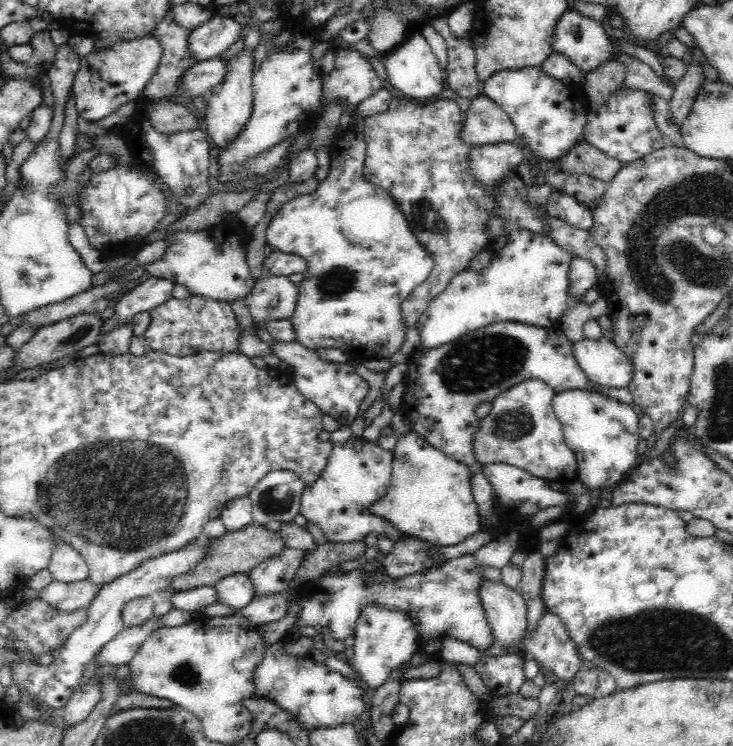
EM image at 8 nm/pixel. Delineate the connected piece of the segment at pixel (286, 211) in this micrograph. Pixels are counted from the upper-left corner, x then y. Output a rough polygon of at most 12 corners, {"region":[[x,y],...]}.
{"region":[[350,127],[266,243],[307,260],[289,321],[350,362],[404,344],[434,259]]}

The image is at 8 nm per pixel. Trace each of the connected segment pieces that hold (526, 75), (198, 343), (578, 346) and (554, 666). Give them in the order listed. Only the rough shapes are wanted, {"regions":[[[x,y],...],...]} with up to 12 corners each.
{"regions":[[[541,64],[498,71],[482,94],[513,120],[529,157],[583,140],[572,85]],[[189,294],[149,310],[152,351],[238,353],[228,300]],[[612,341],[573,343],[580,368],[602,387],[625,388],[630,361]],[[559,616],[523,641],[561,684],[588,665]]]}

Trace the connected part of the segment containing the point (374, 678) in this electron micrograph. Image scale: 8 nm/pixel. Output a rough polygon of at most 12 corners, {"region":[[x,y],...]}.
{"region":[[362,609],[350,664],[372,690],[421,649],[414,623]]}

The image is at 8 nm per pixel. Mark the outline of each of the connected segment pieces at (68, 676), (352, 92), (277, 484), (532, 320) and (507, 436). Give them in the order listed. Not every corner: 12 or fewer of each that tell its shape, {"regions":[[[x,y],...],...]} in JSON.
{"regions":[[[201,536],[102,585],[56,662],[15,661],[25,700],[62,709],[84,666],[125,628],[124,605],[206,558]],[[336,50],[323,96],[356,106],[386,85],[360,52]],[[272,470],[248,496],[253,523],[291,523],[305,484]],[[510,231],[417,322],[436,348],[494,323],[557,326],[573,257]],[[524,380],[492,401],[475,434],[478,462],[564,485],[576,459],[557,394]]]}

